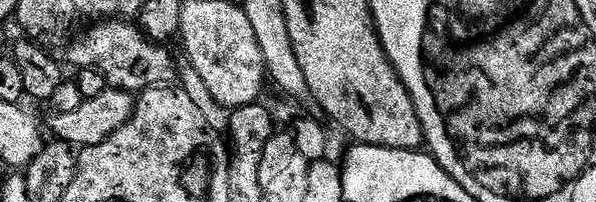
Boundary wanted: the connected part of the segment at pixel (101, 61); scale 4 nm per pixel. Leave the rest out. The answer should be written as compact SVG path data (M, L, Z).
M121 20L110 21L109 26L97 28L89 32L73 49L69 52L69 60L77 68L98 68L101 76L106 80L108 87L113 90L120 90L130 94L144 94L147 92L156 92L158 90L168 89L176 85L179 80L179 68L169 57L170 49L165 46L154 44L141 31L140 27L133 22L124 22Z

